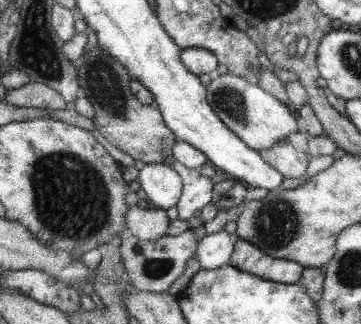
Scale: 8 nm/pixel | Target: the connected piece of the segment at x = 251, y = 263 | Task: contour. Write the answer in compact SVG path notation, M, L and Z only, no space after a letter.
M239 239L235 240L229 265L273 283L295 284L303 276L299 263L270 258L259 247Z

